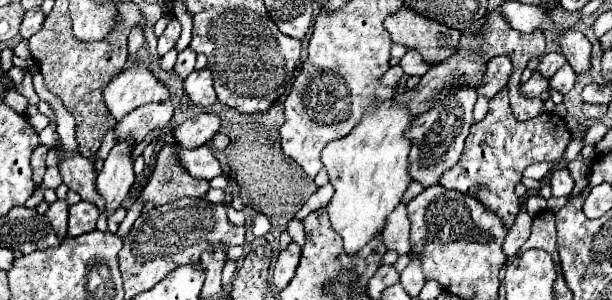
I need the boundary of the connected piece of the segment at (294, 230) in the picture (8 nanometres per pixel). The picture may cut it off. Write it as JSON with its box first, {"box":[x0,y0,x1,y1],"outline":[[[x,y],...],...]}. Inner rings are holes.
{"box":[286,220,306,246],"outline":[[[292,220],[292,222],[288,224],[288,230],[286,230],[286,232],[290,234],[290,238],[292,238],[296,244],[304,246],[306,238],[304,238],[304,228],[302,228],[302,222],[300,222],[300,220]]]}

